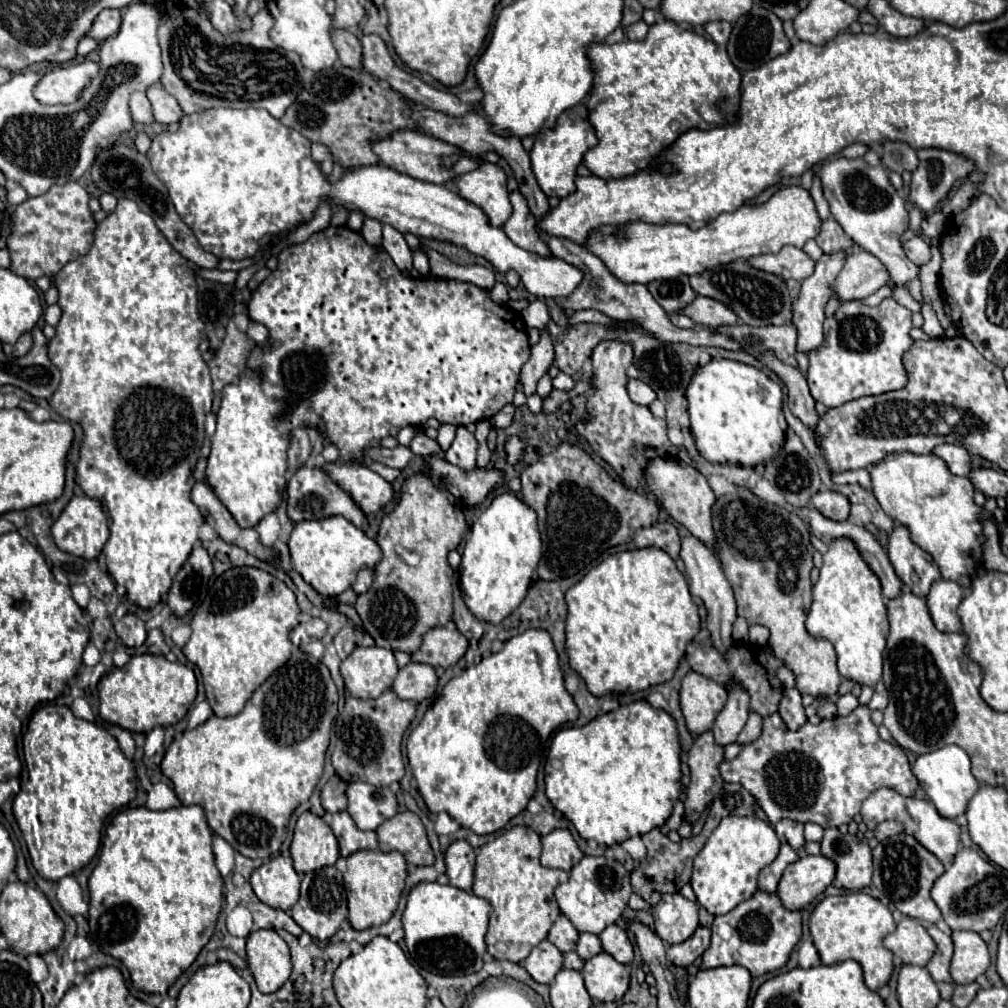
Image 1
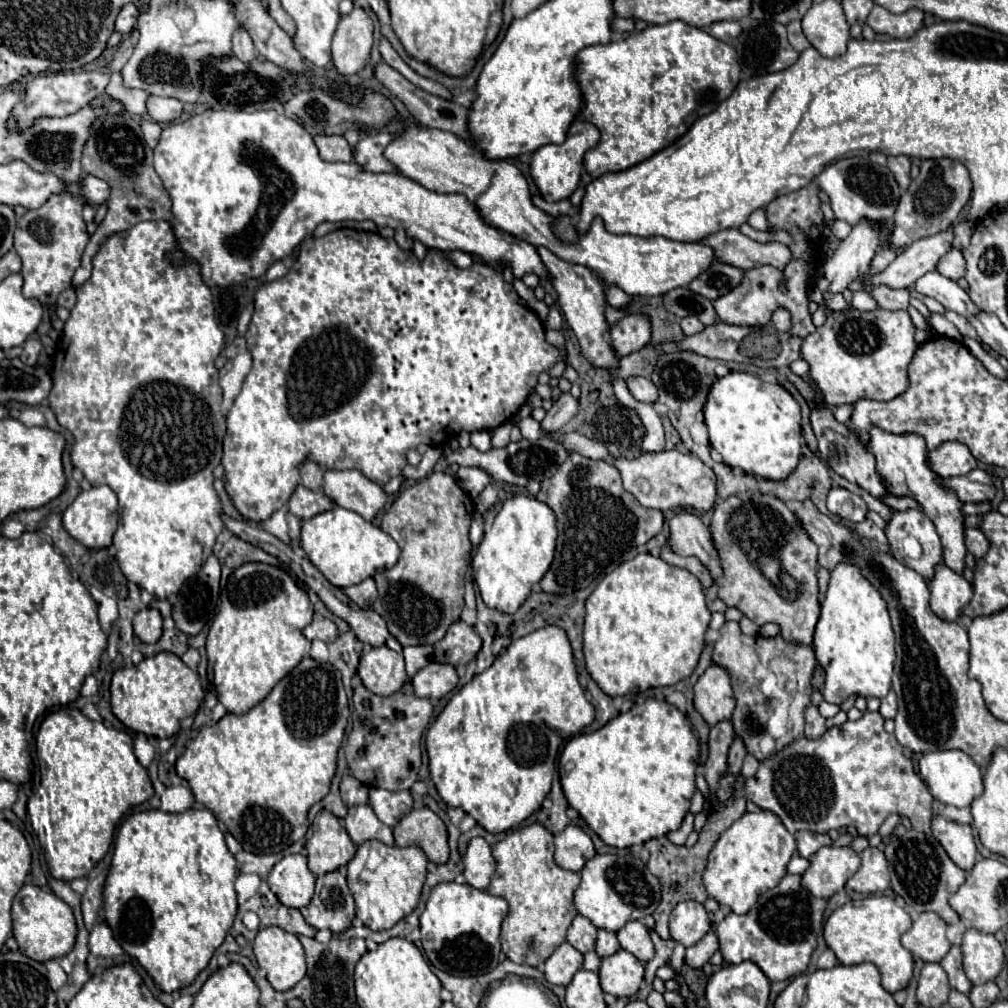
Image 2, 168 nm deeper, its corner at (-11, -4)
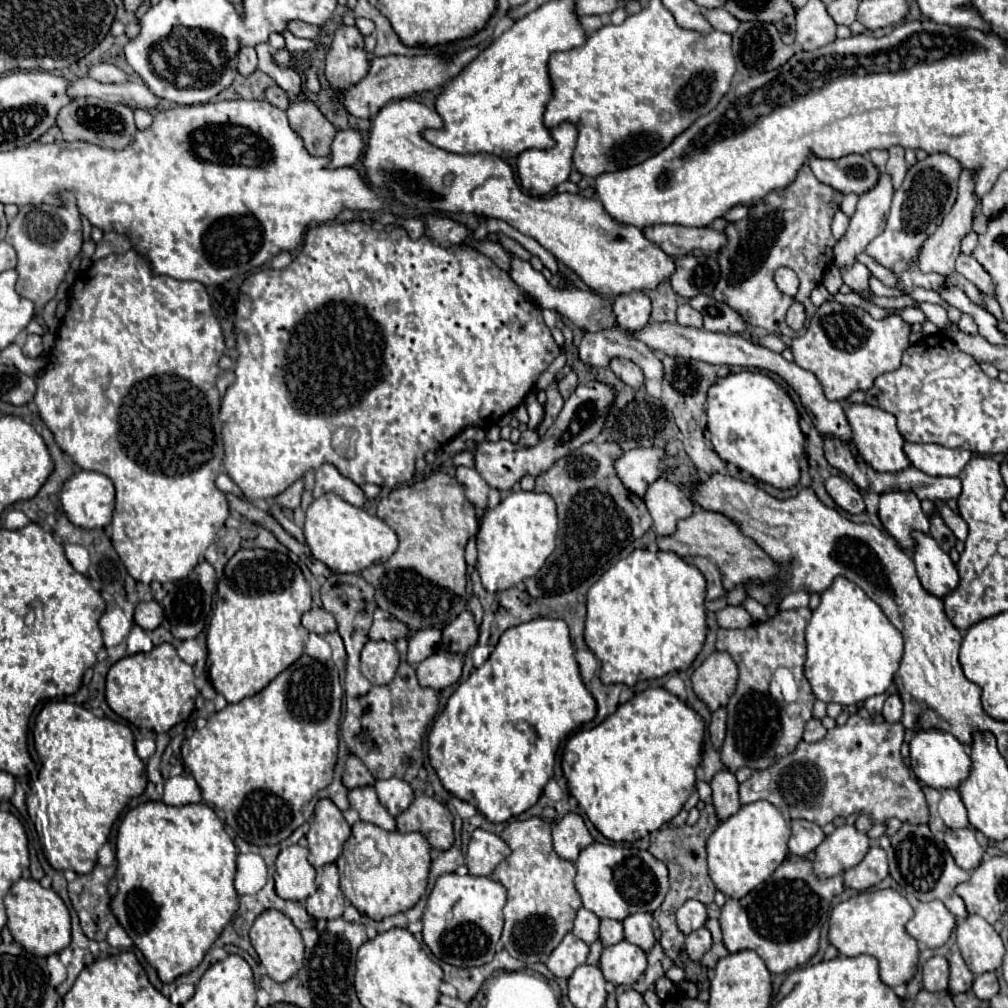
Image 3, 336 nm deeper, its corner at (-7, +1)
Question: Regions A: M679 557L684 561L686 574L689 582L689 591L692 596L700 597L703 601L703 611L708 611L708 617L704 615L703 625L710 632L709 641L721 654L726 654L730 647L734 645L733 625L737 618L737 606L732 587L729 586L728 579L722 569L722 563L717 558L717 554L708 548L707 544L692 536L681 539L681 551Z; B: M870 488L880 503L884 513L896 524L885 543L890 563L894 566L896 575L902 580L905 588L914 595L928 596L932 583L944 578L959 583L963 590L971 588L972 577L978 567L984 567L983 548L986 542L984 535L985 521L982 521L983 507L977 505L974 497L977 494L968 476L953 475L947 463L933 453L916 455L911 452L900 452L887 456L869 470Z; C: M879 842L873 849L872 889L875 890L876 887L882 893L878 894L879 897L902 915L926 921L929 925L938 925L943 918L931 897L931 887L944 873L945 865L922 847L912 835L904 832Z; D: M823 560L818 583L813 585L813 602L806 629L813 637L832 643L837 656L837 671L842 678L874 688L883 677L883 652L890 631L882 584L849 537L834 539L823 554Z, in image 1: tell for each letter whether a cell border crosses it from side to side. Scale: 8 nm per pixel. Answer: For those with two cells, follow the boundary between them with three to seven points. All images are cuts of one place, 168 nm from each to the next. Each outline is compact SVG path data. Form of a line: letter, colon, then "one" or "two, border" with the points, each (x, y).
A: one
B: two, border (896, 525), (902, 524), (906, 528), (910, 538), (931, 557), (942, 577)
C: one
D: one

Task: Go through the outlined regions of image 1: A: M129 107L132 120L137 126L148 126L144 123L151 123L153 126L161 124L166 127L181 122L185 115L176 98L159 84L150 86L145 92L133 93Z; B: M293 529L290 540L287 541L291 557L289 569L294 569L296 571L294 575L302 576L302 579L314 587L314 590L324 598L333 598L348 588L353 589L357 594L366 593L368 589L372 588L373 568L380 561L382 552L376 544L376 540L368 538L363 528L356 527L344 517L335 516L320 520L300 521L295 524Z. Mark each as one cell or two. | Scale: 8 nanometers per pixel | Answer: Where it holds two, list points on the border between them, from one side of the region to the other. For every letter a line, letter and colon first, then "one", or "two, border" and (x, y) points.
A: two, border (145, 92), (144, 94), (151, 105), (152, 118), (156, 124)
B: two, border (372, 569), (368, 567), (361, 569), (356, 574), (351, 588)

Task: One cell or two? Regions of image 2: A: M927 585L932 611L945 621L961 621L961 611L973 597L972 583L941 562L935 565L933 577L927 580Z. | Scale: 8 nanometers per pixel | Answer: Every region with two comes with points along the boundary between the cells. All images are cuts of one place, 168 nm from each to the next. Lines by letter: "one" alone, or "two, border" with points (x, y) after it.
A: one

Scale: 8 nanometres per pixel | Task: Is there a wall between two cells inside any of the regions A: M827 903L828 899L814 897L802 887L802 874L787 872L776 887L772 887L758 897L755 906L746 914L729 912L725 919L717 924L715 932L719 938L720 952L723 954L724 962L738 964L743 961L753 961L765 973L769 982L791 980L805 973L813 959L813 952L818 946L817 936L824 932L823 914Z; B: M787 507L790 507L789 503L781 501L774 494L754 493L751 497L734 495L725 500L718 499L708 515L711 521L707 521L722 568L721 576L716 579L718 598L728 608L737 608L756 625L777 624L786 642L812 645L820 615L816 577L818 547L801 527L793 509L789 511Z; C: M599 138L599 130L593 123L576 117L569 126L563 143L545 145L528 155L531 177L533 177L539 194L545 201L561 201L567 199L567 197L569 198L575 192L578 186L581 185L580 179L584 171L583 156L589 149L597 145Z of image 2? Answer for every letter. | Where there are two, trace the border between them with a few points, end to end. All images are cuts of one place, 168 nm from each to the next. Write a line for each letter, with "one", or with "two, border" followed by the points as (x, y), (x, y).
A: one
B: one
C: one

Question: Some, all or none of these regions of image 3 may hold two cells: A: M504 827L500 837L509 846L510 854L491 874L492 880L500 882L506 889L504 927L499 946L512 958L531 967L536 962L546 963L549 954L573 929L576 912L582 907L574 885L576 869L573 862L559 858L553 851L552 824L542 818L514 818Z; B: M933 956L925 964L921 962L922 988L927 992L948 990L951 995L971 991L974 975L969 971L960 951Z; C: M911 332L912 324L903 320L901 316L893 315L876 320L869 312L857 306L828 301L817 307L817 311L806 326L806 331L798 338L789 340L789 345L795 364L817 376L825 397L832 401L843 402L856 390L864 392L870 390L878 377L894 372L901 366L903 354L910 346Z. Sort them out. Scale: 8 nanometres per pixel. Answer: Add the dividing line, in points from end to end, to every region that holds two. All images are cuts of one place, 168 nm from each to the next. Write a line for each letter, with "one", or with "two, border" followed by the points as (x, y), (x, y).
A: one
B: two, border (947, 954), (949, 969), (947, 978), (948, 989)
C: one

